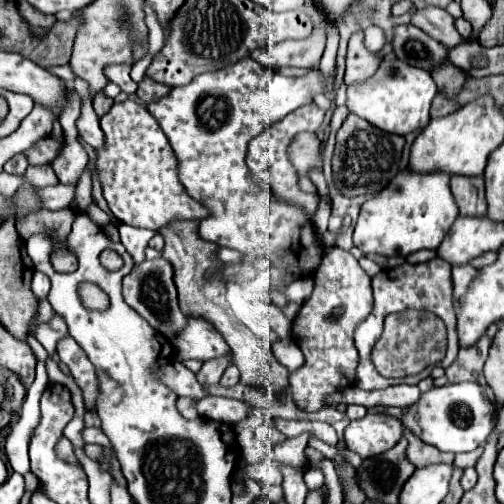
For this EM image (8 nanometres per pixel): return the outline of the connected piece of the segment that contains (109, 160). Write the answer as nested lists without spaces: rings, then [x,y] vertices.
[[[120,102],[100,118],[104,132],[104,146],[96,148],[96,174],[102,184],[102,194],[108,202],[110,212],[124,224],[158,230],[170,220],[206,218],[208,210],[190,198],[178,180],[174,150],[152,118],[152,114],[132,102]]]

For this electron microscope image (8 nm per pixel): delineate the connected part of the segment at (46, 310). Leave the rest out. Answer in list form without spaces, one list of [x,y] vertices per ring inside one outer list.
[[[42,300],[42,302],[40,302],[40,306],[38,306],[38,318],[36,318],[36,324],[34,324],[34,328],[32,328],[32,334],[34,334],[34,330],[36,330],[36,326],[38,326],[38,324],[48,322],[52,316],[54,316],[54,310],[52,310],[50,302],[48,302],[48,300]]]

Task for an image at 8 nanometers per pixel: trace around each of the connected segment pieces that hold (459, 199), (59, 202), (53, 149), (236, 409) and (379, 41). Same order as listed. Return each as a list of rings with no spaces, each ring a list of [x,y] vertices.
[[[452,176],[450,190],[456,200],[460,216],[486,216],[486,200],[484,200],[484,180],[482,178],[466,178]]]
[[[56,184],[56,186],[50,186],[50,188],[38,190],[38,196],[42,200],[42,208],[48,208],[48,210],[68,208],[70,202],[74,200],[74,186]]]
[[[48,134],[48,138],[40,138],[40,142],[32,146],[32,150],[26,150],[24,156],[32,166],[52,164],[52,158],[56,158],[56,154],[60,154],[62,148],[64,148],[64,140],[58,140],[52,134]]]
[[[208,396],[198,400],[196,410],[204,418],[212,418],[226,424],[238,424],[250,414],[246,402],[234,398],[220,398],[220,396]]]
[[[368,26],[364,30],[364,34],[366,34],[366,38],[364,38],[366,46],[370,50],[382,50],[382,46],[386,44],[386,36],[384,36],[384,30],[380,26]]]

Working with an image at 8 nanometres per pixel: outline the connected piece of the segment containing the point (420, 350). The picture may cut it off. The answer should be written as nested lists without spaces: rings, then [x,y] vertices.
[[[406,310],[400,314],[390,314],[384,322],[384,334],[374,350],[374,364],[378,372],[386,378],[404,378],[408,374],[418,374],[428,366],[438,364],[446,354],[446,326],[432,312]]]

